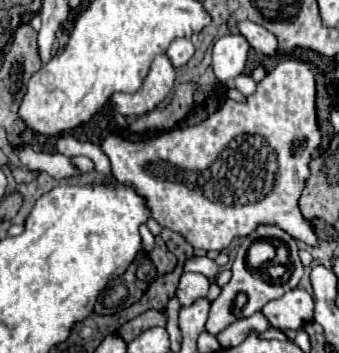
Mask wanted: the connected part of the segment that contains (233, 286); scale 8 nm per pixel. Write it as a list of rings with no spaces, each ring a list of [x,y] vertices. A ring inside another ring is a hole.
[[[261,225],[261,227],[257,227],[249,237],[243,239],[243,243],[241,243],[241,247],[239,247],[239,251],[237,251],[237,257],[235,257],[235,261],[233,261],[231,273],[233,273],[231,281],[221,289],[221,295],[211,303],[211,313],[209,313],[209,321],[207,321],[207,331],[209,331],[211,335],[217,335],[219,331],[223,331],[227,325],[235,323],[235,321],[241,319],[241,317],[249,317],[249,315],[253,315],[255,311],[261,311],[263,305],[267,305],[271,299],[279,299],[287,289],[297,287],[297,283],[299,283],[301,277],[303,277],[303,265],[301,265],[299,255],[297,255],[297,243],[295,243],[295,239],[293,239],[291,235],[287,235],[285,231],[281,231],[281,229],[273,227],[273,225]],[[271,237],[277,239],[277,241],[281,241],[281,243],[285,243],[287,249],[289,249],[291,275],[289,275],[287,281],[275,281],[275,283],[273,283],[265,271],[251,271],[251,269],[247,267],[245,257],[247,257],[249,245],[255,243],[255,241],[261,241],[261,239],[271,239]]]

